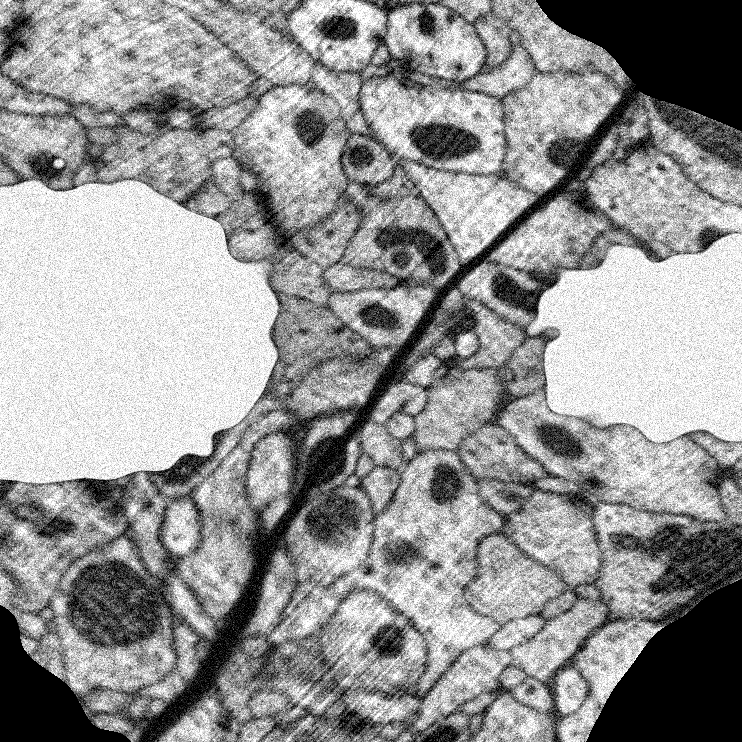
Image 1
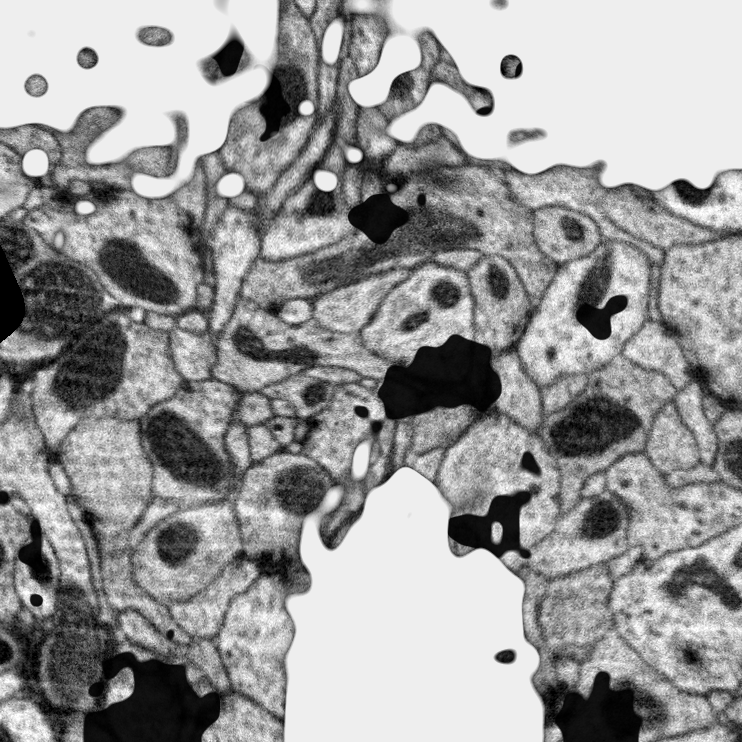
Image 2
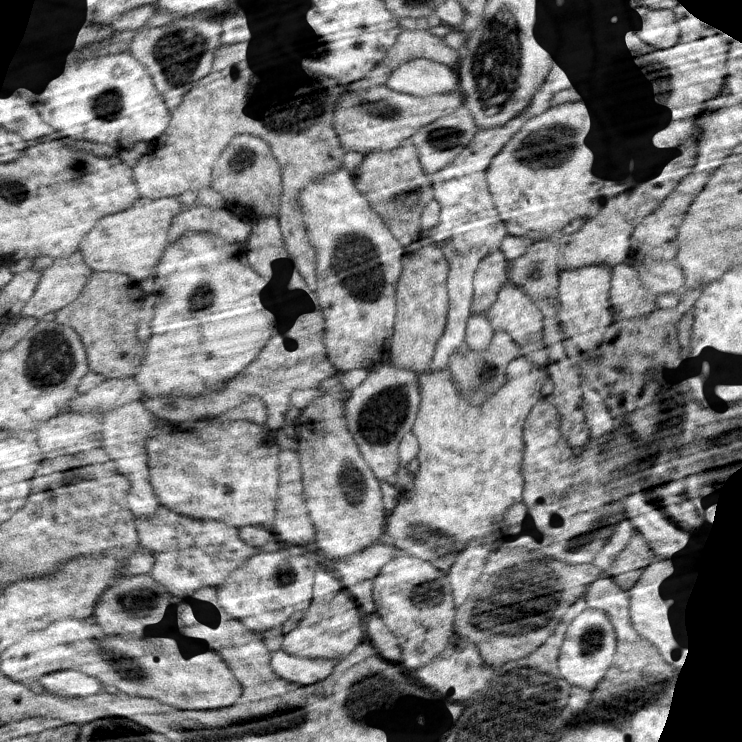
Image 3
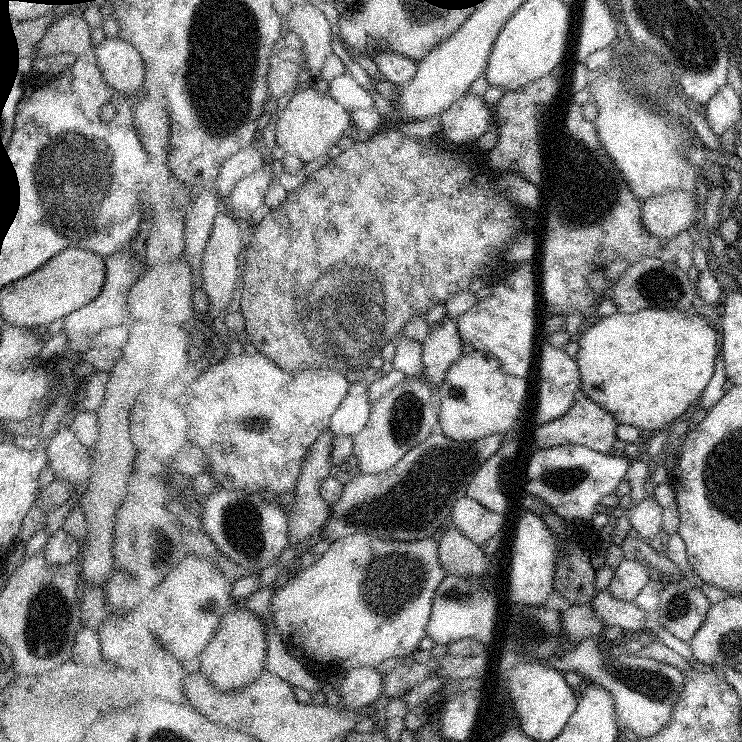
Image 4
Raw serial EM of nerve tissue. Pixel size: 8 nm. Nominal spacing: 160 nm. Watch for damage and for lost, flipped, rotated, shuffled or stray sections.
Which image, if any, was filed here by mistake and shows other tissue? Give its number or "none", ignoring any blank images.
4

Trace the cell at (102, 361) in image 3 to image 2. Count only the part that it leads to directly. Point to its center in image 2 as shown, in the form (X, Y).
(615, 415)

